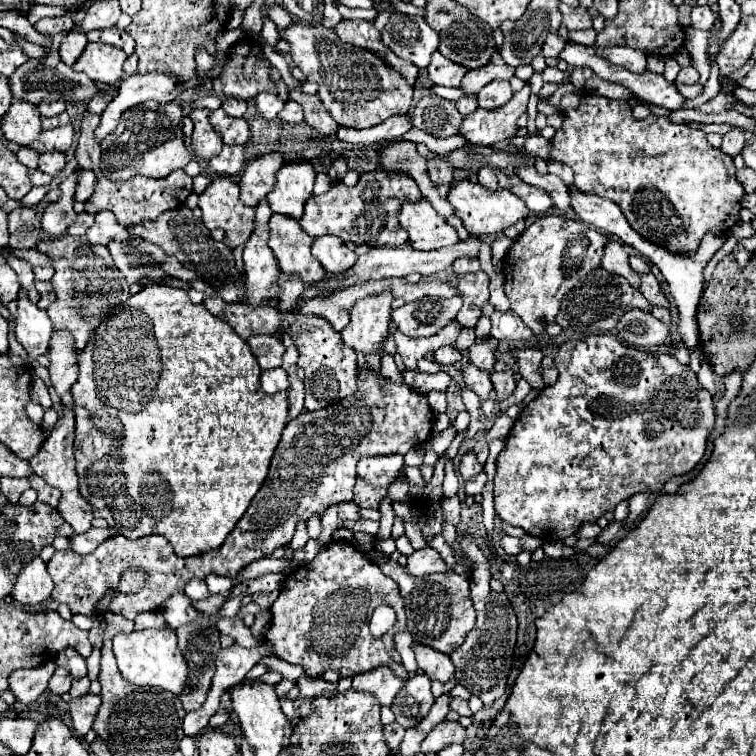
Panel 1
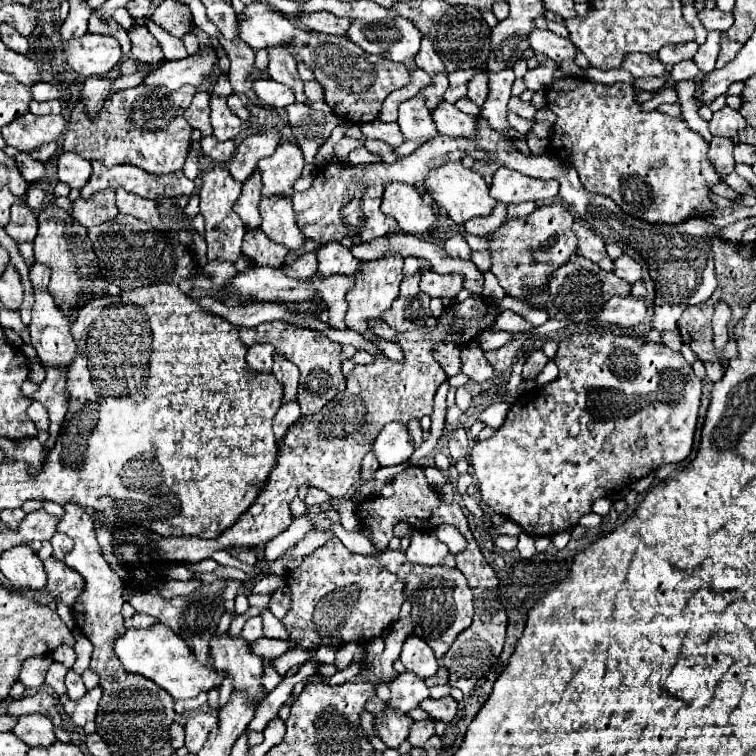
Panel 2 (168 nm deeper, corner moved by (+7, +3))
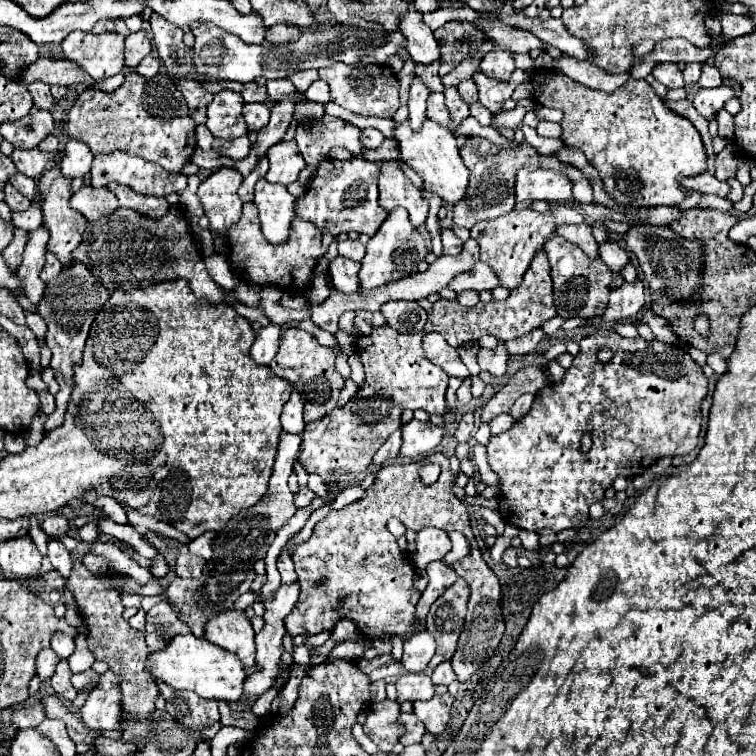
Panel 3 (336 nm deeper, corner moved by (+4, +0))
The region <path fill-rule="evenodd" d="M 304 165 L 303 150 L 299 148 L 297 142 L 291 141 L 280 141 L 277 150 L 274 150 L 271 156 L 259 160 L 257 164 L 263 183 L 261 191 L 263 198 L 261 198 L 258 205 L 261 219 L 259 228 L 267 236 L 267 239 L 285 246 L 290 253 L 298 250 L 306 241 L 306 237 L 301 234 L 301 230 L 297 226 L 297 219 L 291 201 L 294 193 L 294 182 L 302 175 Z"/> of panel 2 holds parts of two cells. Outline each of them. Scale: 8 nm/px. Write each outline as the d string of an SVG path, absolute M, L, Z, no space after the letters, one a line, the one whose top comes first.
M280 141L277 150L257 164L261 172L263 197L292 197L294 182L302 175L304 165L303 150L297 142Z
M263 197L258 211L261 219L259 228L267 239L285 246L290 253L304 244L306 237L297 226L291 197Z

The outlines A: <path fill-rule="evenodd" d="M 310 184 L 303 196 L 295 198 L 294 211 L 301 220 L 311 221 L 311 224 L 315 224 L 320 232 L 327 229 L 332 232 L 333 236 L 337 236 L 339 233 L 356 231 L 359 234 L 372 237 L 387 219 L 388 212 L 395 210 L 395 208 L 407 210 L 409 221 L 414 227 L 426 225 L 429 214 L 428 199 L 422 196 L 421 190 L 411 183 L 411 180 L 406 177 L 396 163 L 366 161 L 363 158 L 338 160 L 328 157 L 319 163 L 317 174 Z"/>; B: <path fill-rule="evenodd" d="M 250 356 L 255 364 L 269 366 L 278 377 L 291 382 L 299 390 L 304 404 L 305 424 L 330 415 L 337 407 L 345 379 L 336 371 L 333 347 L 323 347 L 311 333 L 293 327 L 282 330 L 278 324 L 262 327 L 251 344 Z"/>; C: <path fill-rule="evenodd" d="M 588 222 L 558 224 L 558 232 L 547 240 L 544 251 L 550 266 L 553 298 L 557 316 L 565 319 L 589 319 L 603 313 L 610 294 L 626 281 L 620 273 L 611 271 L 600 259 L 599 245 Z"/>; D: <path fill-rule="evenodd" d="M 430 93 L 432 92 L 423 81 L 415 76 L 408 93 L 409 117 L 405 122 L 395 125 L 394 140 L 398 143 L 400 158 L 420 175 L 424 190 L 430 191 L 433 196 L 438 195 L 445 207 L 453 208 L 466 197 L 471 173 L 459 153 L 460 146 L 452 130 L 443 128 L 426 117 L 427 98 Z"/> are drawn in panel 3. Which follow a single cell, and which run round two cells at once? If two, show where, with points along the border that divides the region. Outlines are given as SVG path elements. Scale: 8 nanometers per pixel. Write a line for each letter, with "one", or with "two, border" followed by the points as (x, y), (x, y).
A: two, border (380, 162), (380, 171), (377, 179), (377, 201), (387, 212)
B: two, border (282, 330), (278, 338), (277, 350), (269, 365)
C: two, border (557, 232), (560, 236), (575, 243), (590, 258), (599, 257)
D: two, border (427, 117), (417, 131), (414, 131), (408, 125), (408, 120)

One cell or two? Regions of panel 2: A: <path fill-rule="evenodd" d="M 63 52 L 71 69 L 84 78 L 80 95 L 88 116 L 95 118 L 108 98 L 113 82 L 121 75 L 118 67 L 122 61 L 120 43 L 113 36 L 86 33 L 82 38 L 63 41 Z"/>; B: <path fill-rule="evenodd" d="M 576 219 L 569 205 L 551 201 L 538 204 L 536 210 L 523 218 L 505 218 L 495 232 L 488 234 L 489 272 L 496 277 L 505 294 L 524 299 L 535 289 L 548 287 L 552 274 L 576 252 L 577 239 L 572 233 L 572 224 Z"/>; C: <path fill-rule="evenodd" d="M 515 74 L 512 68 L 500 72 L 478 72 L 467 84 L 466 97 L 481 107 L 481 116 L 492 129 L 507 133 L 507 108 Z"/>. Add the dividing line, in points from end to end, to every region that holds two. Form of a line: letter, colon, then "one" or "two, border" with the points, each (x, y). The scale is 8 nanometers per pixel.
A: two, border (117, 66), (105, 74), (92, 74), (84, 78)
B: one
C: two, border (487, 73), (487, 94), (482, 107)

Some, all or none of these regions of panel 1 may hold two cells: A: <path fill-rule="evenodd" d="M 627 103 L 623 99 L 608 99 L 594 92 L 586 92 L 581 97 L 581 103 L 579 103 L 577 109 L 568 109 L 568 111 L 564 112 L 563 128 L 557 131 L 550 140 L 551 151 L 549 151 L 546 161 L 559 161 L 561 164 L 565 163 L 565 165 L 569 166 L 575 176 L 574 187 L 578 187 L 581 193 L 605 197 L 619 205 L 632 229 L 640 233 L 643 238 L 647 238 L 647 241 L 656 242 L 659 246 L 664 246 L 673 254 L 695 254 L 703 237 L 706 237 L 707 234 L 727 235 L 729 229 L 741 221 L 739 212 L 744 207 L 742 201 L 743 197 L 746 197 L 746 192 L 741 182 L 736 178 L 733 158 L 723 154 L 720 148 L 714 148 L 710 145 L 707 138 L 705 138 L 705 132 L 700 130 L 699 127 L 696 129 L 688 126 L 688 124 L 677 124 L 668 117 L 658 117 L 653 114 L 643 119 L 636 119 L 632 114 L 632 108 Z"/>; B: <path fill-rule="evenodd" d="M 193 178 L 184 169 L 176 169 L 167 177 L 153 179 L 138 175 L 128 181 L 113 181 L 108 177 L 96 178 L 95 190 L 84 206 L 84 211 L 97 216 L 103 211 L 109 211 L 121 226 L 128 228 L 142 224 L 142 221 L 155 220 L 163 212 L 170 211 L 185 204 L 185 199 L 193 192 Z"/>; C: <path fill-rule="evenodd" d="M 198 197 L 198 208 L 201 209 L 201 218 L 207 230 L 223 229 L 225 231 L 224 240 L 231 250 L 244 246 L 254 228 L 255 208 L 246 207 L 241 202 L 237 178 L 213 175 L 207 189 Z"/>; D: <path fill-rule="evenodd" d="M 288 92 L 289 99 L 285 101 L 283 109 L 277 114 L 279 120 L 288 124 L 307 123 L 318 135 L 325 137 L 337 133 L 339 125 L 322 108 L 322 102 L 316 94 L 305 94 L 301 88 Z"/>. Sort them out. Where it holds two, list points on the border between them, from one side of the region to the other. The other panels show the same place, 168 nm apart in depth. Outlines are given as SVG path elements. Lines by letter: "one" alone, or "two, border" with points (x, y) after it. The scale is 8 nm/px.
A: one
B: one
C: one
D: two, border (289, 99), (292, 99), (302, 109), (304, 121)

